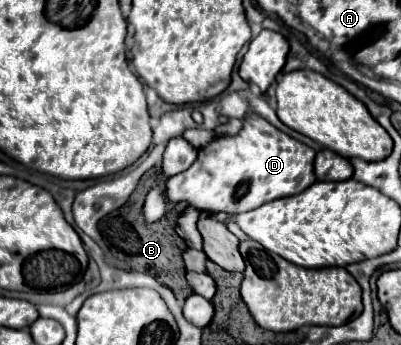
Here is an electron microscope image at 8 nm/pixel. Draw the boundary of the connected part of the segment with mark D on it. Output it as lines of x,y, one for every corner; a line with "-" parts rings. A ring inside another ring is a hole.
248,115
244,127
234,137
218,137
198,155
198,161
166,181
166,199
170,203
188,203
198,211
238,215
252,211
268,201
298,195
316,181
316,151
290,135
282,133
266,119

